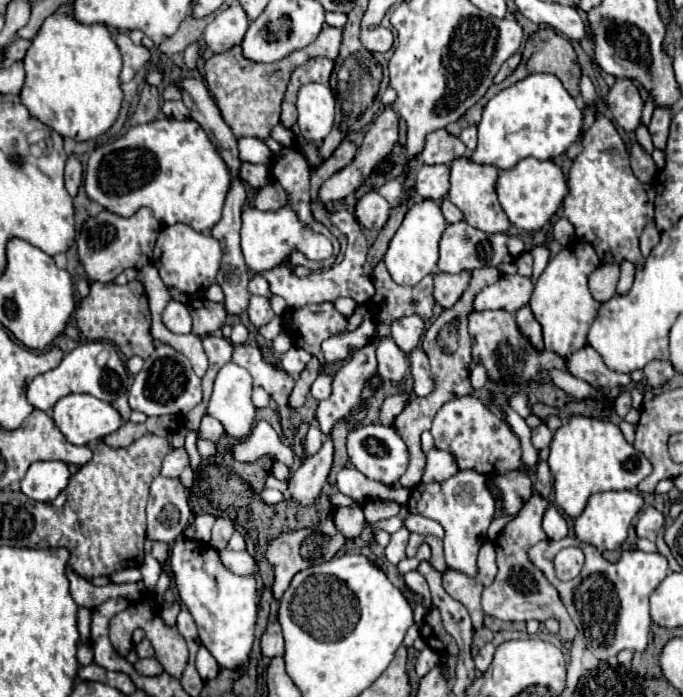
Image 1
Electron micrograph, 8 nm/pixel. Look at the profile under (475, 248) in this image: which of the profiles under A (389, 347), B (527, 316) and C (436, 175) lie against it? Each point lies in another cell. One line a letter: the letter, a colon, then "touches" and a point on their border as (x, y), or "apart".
A: apart
B: apart
C: apart

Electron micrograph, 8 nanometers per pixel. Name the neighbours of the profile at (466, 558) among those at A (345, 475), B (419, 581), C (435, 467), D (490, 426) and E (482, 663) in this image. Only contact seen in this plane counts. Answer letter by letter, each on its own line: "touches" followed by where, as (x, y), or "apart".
A: touches (408, 497)
B: apart
C: touches (442, 481)
D: touches (474, 470)
E: apart

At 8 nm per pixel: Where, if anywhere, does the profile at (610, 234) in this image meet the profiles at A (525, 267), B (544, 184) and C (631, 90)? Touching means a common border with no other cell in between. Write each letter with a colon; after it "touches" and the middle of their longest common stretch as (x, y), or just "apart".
A: apart
B: touches (567, 191)
C: touches (611, 119)

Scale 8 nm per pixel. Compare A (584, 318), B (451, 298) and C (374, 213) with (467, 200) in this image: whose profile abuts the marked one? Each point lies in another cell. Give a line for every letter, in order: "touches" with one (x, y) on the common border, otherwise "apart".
A: apart
B: apart
C: apart

